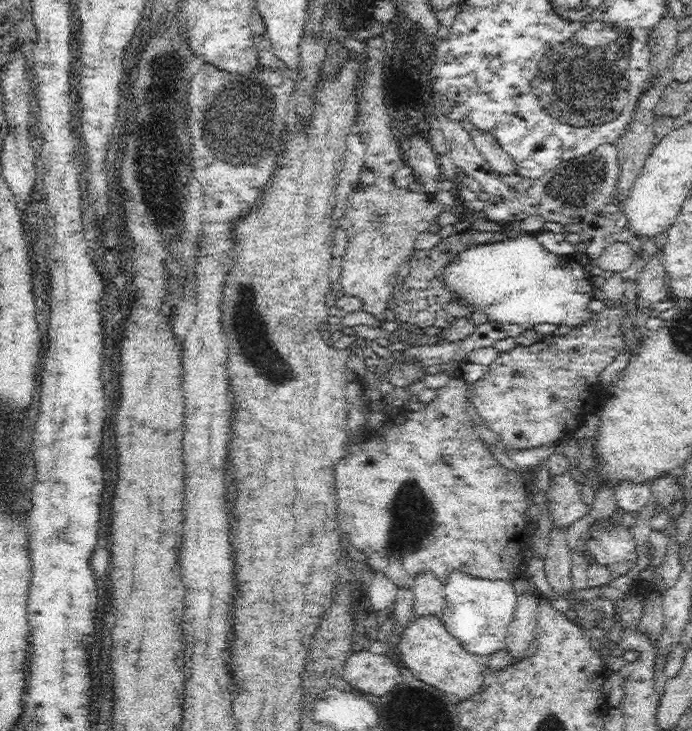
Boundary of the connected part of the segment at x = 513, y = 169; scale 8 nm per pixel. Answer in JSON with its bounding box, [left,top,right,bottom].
[472,131,519,174]

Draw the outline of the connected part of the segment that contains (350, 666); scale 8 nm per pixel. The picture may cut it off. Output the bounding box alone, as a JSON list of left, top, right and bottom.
[343,650,400,696]

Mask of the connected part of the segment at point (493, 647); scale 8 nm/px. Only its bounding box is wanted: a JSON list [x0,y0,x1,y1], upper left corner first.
[442,572,517,660]

